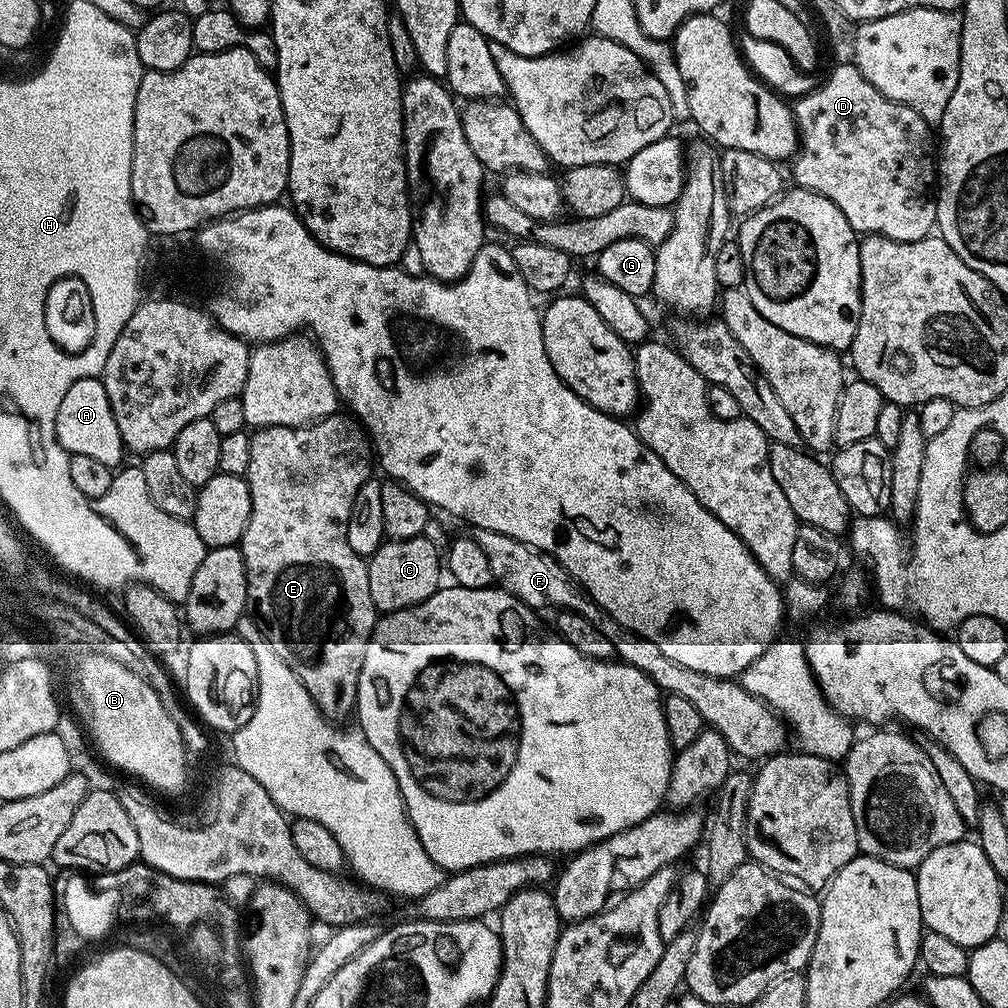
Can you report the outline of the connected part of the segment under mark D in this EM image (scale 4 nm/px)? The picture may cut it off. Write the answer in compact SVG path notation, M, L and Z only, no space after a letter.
M855 63L836 64L833 72L829 74L828 81L821 88L813 87L811 90L799 97L794 104L794 115L796 117L796 131L800 133L800 143L796 150L796 155L790 161L792 167L792 176L797 185L811 192L822 194L846 214L846 222L850 222L852 229L858 234L867 234L869 236L885 236L898 242L914 242L929 235L936 228L936 197L938 195L938 164L934 157L937 155L938 148L934 143L934 128L910 106L894 102L886 98L880 91L874 87L868 79L856 69Z

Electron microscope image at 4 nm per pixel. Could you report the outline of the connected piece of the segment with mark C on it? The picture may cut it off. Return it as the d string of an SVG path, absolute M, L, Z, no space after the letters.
M422 535L409 540L388 540L368 560L370 598L374 598L377 613L412 608L430 598L441 587L442 556L436 553L435 546L428 539L427 535Z

